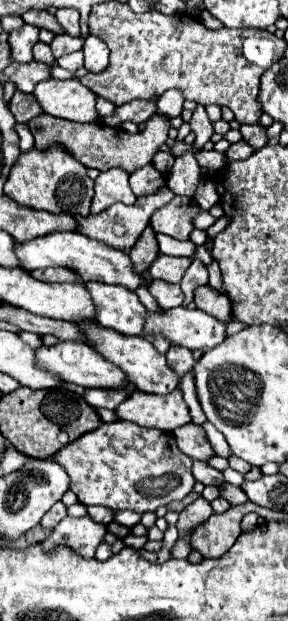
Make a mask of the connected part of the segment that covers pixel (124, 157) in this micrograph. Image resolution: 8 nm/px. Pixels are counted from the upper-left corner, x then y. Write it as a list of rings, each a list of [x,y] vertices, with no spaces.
[[[40,114],[34,120],[28,122],[32,134],[34,134],[34,144],[38,148],[48,148],[48,144],[64,144],[68,152],[72,152],[82,164],[88,168],[98,168],[98,170],[110,170],[110,168],[122,168],[128,174],[136,172],[144,164],[152,162],[154,154],[160,150],[160,146],[166,144],[168,140],[168,130],[170,130],[170,120],[166,116],[154,114],[146,124],[154,124],[154,128],[144,128],[138,134],[128,134],[122,128],[112,128],[104,124],[82,124],[82,122],[68,122],[62,118],[54,118],[50,114]]]

